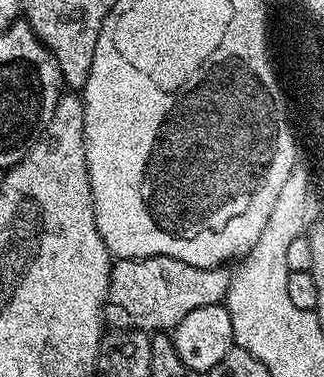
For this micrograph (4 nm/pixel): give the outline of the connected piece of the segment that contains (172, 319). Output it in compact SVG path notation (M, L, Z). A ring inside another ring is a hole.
M152 256L151 258L120 258L117 259L110 267L110 287L106 293L106 305L104 307L104 318L107 323L111 322L114 330L145 330L147 332L170 332L176 324L180 324L180 320L184 320L184 316L188 316L188 312L193 312L196 308L204 308L208 304L219 304L225 299L228 288L230 287L231 271L226 266L213 266L211 270L208 268L196 268L192 264L184 264L184 260L176 260L172 256Z

